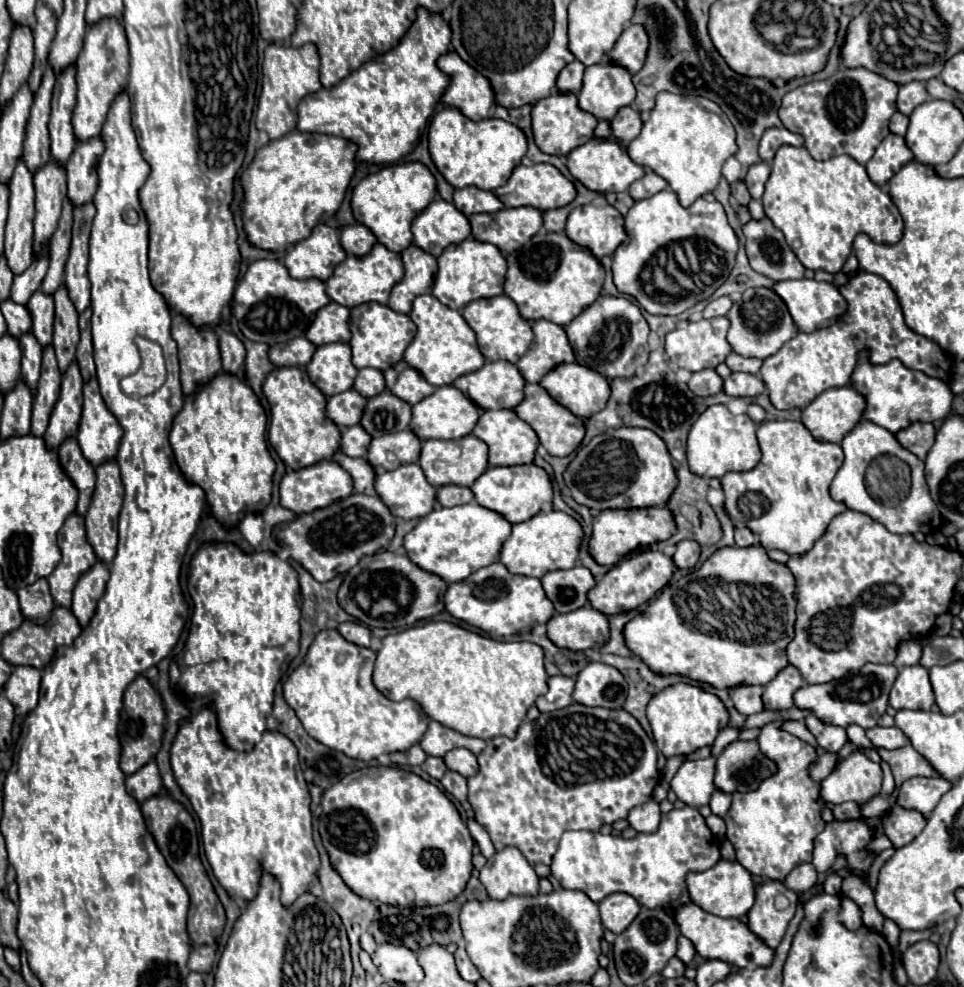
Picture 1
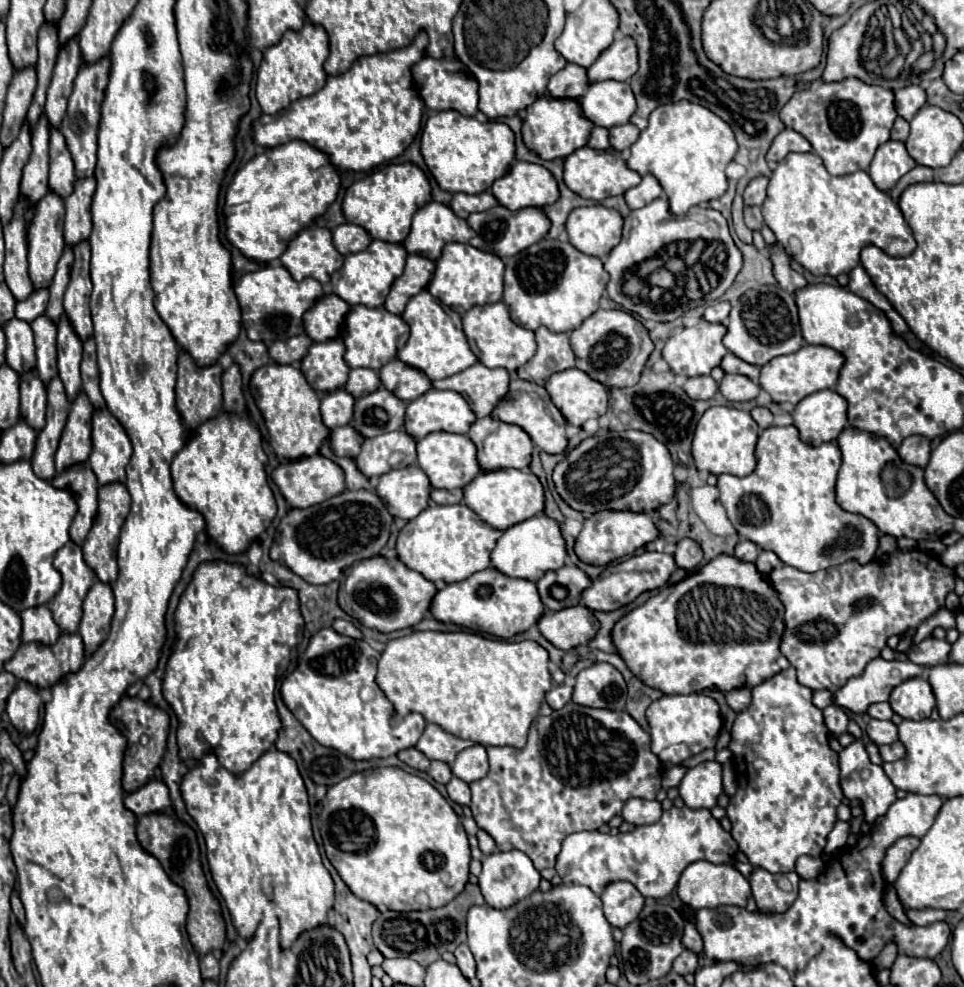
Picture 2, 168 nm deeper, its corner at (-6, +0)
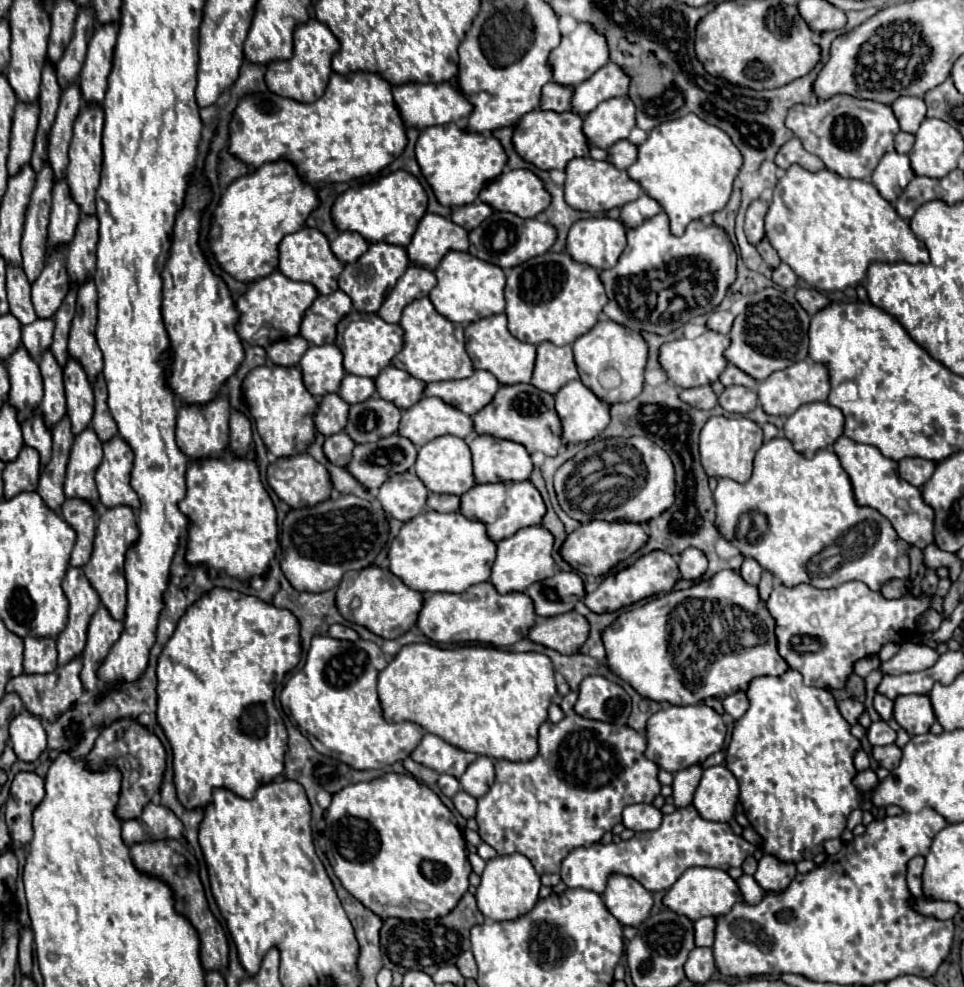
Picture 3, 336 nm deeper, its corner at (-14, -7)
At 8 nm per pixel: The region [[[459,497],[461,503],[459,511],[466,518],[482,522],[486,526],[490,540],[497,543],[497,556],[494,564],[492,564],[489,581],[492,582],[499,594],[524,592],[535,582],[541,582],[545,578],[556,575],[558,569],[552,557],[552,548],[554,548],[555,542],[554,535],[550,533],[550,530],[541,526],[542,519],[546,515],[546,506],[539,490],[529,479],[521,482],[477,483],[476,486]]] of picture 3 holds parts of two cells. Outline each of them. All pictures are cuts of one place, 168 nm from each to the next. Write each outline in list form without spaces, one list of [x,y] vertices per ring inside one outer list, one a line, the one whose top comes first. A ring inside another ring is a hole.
[[[529,479],[521,482],[477,483],[459,497],[461,503],[459,511],[466,518],[482,522],[486,526],[490,540],[496,543],[511,538],[520,529],[541,524],[546,515],[543,497]]]
[[[538,524],[518,530],[517,534],[500,540],[497,543],[497,556],[492,564],[489,581],[495,586],[499,594],[508,592],[524,592],[535,582],[541,582],[545,578],[555,576],[558,569],[552,557],[554,548],[554,535],[550,530]]]

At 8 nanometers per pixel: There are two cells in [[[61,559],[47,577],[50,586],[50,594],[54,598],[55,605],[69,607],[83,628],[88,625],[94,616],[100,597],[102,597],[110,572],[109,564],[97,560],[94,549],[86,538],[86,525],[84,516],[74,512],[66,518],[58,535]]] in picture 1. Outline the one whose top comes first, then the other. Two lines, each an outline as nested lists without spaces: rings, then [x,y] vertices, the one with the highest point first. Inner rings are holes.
[[[74,512],[66,518],[58,535],[58,545],[61,559],[47,580],[55,605],[71,608],[76,583],[97,561],[86,538],[84,516]]]
[[[97,560],[88,571],[84,572],[73,589],[71,602],[72,613],[83,628],[94,616],[100,597],[102,597],[110,572],[109,564]]]

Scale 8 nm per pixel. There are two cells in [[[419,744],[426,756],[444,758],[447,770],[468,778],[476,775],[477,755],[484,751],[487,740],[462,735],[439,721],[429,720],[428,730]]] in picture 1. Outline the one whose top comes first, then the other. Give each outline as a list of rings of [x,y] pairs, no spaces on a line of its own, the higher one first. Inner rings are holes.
[[[429,720],[428,730],[424,732],[419,744],[426,756],[444,758],[448,751],[455,748],[466,748],[474,755],[479,755],[484,751],[487,740],[462,735],[439,721]]]
[[[455,748],[448,751],[444,755],[444,763],[446,763],[447,770],[456,771],[464,778],[476,775],[479,768],[477,755],[466,748]]]

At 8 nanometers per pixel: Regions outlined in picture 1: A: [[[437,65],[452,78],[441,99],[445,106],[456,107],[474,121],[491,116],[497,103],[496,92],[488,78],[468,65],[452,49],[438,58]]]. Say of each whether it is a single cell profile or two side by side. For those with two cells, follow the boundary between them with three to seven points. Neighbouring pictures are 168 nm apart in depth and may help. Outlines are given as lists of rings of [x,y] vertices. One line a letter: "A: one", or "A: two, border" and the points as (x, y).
A: one

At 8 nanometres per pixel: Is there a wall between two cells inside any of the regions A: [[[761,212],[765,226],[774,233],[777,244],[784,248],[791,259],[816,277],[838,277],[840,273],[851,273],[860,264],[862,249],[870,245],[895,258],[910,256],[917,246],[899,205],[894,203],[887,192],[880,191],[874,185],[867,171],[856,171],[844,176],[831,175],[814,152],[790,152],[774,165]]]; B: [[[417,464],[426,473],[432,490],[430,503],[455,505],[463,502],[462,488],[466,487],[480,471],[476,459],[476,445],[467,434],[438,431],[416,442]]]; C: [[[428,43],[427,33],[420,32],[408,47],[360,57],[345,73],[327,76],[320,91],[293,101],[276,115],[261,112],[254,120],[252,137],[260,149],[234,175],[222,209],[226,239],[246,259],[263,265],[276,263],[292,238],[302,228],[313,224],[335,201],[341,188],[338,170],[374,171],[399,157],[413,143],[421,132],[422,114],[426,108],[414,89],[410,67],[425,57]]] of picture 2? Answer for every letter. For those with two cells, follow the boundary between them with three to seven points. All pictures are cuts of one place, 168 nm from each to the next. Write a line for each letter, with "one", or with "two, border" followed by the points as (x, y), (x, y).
A: one
B: two, border (433, 488), (447, 488), (461, 488)
C: two, border (260, 149), (275, 146), (289, 140), (304, 140), (321, 150), (338, 169)

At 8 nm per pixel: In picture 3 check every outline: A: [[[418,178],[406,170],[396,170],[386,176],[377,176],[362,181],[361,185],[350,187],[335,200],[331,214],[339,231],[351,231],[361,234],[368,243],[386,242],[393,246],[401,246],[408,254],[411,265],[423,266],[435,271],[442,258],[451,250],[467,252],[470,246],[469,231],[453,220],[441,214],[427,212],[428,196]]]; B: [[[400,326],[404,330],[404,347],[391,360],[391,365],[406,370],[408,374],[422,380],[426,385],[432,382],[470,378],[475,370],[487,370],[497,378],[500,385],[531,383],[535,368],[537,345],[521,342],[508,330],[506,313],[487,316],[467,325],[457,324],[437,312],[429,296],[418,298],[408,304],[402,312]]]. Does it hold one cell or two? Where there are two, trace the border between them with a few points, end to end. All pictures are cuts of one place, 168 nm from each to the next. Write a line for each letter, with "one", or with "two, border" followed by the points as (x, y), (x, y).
A: two, border (427, 213), (417, 223), (406, 248)
B: two, border (465, 325), (465, 351), (475, 369)

